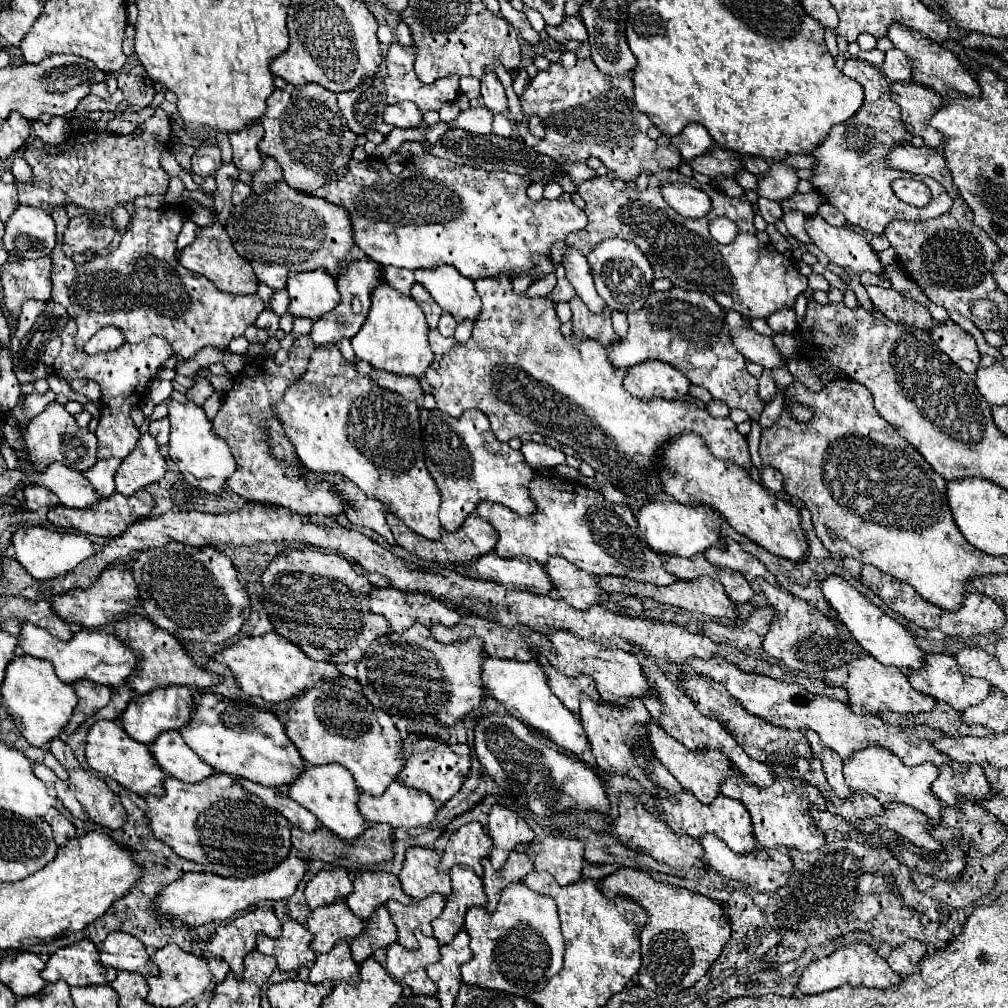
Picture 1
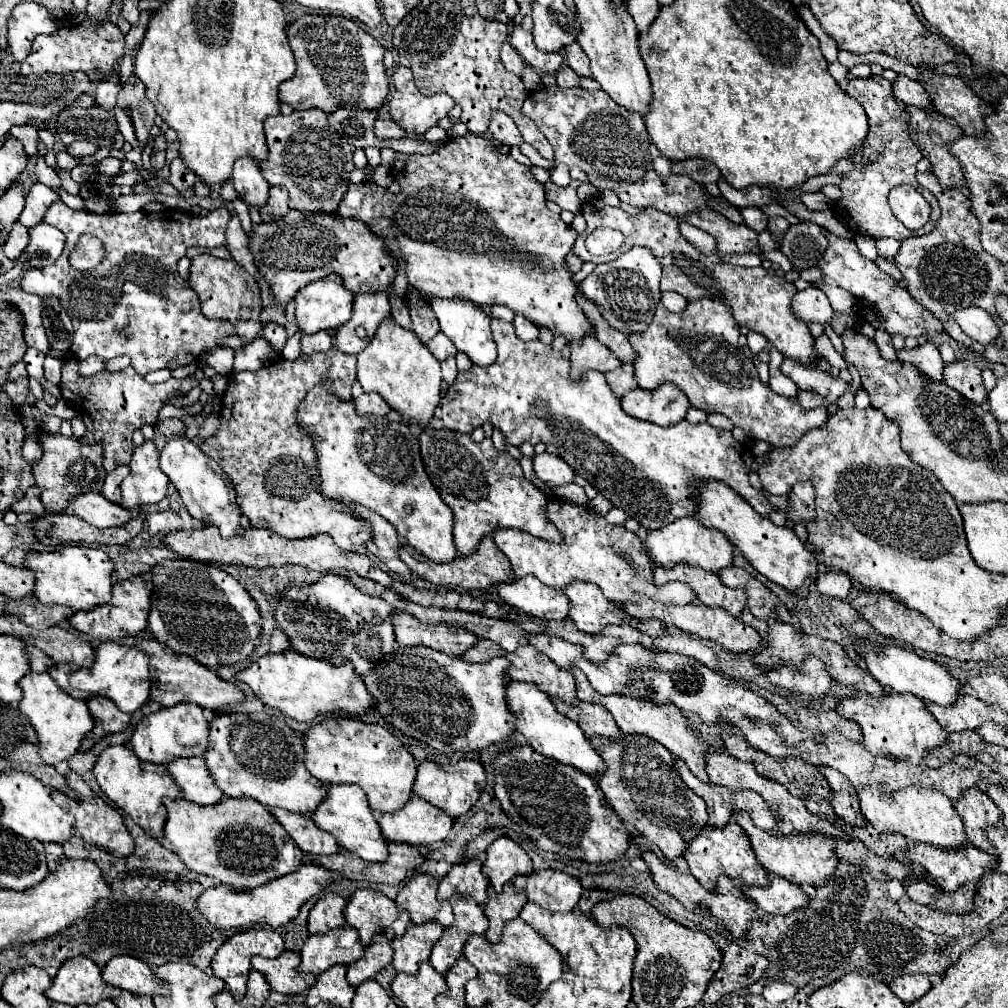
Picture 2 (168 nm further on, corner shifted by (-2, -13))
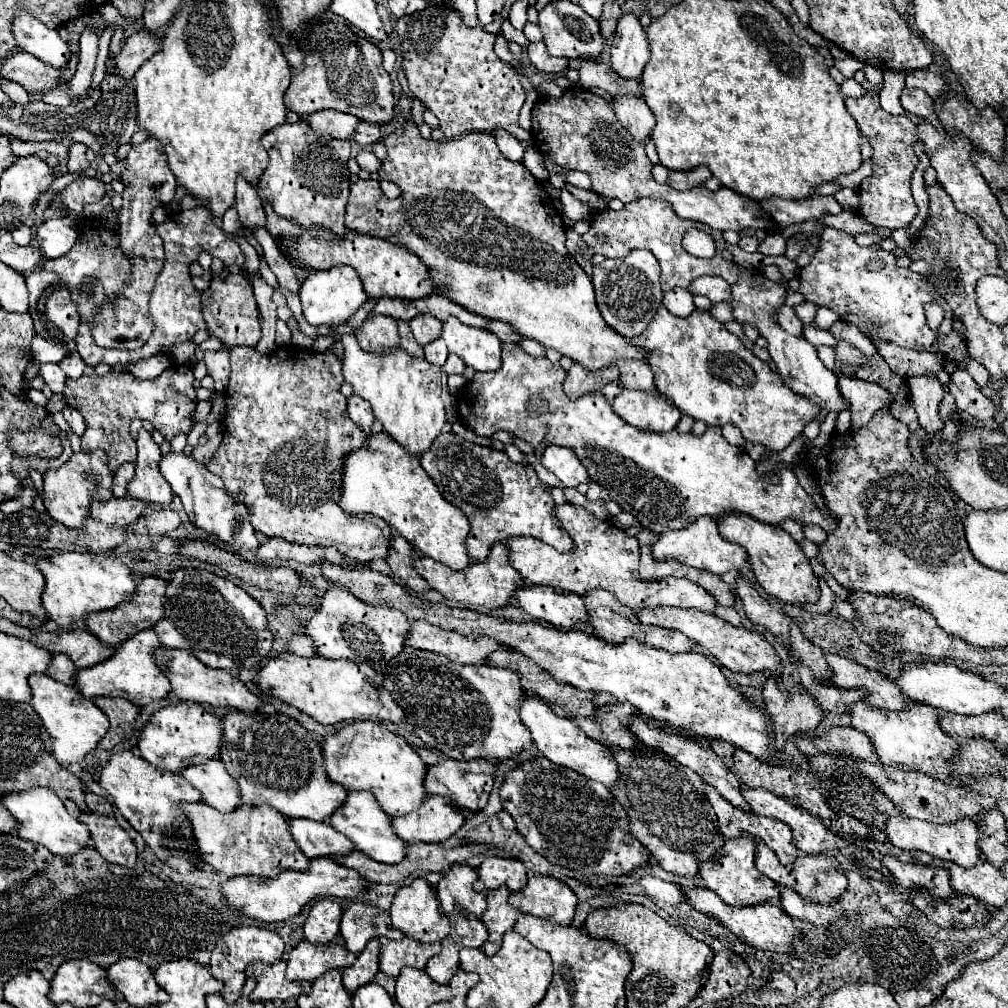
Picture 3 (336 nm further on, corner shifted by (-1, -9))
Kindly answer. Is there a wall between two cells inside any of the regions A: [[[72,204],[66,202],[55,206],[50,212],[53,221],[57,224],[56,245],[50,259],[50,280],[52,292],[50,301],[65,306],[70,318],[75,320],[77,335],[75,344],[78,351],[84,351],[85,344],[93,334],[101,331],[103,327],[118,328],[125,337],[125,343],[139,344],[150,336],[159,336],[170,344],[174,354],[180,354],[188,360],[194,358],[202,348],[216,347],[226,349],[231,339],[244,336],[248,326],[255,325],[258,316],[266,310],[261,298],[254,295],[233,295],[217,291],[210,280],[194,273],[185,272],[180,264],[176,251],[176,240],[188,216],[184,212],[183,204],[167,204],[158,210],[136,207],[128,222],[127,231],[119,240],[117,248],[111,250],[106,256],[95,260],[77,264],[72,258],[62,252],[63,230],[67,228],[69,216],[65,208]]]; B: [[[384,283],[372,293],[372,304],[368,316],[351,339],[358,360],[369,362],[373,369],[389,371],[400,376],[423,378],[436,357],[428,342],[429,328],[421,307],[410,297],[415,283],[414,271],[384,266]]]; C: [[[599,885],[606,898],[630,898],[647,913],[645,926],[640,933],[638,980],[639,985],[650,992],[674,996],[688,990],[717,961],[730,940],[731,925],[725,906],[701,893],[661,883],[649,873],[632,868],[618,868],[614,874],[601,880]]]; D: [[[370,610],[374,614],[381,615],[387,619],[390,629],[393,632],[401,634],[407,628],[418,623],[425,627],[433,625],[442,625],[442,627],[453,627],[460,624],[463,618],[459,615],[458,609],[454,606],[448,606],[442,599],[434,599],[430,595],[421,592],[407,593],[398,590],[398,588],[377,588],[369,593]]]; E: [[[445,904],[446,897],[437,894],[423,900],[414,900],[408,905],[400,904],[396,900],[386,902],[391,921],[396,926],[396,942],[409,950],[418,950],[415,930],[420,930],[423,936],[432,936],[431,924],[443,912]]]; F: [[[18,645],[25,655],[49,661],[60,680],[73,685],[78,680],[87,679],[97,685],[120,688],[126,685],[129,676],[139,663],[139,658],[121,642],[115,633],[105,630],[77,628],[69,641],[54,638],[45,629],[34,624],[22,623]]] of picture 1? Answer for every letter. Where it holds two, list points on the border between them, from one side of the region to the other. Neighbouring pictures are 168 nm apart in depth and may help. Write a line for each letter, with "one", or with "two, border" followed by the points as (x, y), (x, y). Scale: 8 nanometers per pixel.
A: one
B: two, border (384, 283), (397, 289), (409, 296)
C: one
D: one
E: one
F: one

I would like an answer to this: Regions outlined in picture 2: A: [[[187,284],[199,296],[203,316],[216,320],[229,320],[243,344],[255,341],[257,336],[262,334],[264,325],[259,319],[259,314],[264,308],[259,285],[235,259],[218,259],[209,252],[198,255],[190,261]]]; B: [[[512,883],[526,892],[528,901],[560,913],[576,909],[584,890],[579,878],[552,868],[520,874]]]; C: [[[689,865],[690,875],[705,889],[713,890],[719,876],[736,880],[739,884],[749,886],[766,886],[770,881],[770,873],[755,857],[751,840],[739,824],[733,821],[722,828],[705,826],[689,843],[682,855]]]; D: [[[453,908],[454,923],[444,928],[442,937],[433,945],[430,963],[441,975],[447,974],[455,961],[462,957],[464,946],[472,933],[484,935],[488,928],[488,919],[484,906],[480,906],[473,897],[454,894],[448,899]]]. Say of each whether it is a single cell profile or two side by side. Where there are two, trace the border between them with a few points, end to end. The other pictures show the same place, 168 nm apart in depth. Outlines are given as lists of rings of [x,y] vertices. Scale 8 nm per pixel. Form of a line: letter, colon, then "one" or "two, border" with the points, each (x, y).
A: one
B: one
C: one
D: one

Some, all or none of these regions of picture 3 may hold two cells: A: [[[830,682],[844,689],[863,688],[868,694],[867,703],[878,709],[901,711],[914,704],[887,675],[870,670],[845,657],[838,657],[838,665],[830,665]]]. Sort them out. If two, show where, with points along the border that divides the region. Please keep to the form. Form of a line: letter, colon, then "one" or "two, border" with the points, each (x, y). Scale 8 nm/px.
A: one

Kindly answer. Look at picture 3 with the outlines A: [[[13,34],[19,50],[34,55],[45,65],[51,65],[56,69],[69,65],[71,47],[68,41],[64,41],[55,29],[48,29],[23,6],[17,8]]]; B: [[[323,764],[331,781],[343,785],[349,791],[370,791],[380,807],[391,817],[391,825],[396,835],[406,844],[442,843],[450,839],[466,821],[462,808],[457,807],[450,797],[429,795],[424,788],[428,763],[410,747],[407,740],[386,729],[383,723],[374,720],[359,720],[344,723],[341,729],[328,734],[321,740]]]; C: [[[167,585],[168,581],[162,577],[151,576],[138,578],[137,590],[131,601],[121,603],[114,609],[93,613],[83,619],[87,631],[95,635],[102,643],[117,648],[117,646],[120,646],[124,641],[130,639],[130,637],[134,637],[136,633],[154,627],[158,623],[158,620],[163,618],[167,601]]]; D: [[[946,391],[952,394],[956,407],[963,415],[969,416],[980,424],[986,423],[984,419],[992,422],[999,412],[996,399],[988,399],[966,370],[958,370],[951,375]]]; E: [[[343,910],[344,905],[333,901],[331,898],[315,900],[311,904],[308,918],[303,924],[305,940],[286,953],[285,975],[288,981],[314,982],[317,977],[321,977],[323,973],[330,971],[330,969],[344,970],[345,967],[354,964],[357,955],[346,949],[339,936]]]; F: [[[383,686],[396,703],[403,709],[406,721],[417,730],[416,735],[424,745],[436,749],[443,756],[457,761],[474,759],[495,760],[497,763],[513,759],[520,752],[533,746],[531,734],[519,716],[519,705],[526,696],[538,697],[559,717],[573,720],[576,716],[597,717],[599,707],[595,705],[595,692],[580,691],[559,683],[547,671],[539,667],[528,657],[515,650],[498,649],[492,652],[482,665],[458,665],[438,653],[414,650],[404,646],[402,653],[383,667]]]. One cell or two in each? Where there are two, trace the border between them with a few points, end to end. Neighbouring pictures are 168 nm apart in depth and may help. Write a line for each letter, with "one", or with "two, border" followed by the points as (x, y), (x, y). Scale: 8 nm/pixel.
A: one
B: two, border (428, 793), (422, 804), (417, 808), (406, 814), (391, 818)
C: one
D: one
E: two, border (339, 937), (323, 944), (314, 944), (304, 940)
F: two, border (487, 662), (495, 666), (515, 670), (521, 687), (527, 695)

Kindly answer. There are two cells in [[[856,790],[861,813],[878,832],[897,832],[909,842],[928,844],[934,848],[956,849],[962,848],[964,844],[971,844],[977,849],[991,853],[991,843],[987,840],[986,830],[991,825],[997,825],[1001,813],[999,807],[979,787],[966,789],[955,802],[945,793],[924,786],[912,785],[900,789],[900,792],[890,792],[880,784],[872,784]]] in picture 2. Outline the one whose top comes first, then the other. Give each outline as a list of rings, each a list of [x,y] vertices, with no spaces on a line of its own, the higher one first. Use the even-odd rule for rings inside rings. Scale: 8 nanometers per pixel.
[[[872,784],[856,790],[861,813],[878,832],[897,832],[909,842],[940,849],[962,848],[966,844],[967,834],[953,802],[935,788],[912,785],[900,792],[890,792],[880,784]]]
[[[970,787],[962,793],[959,800],[953,802],[953,808],[961,817],[967,834],[966,844],[991,853],[991,843],[987,840],[986,830],[997,825],[1001,819],[999,807],[981,791],[979,787]]]

